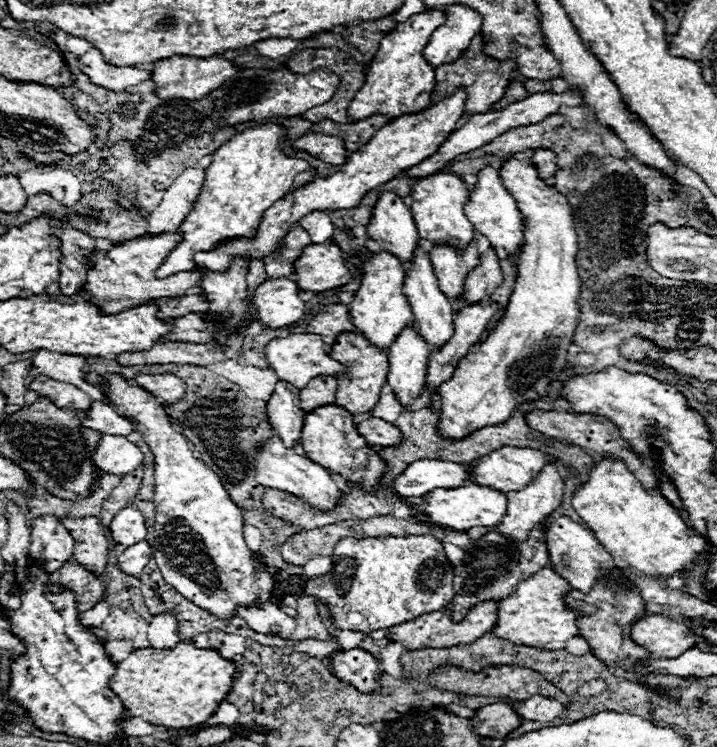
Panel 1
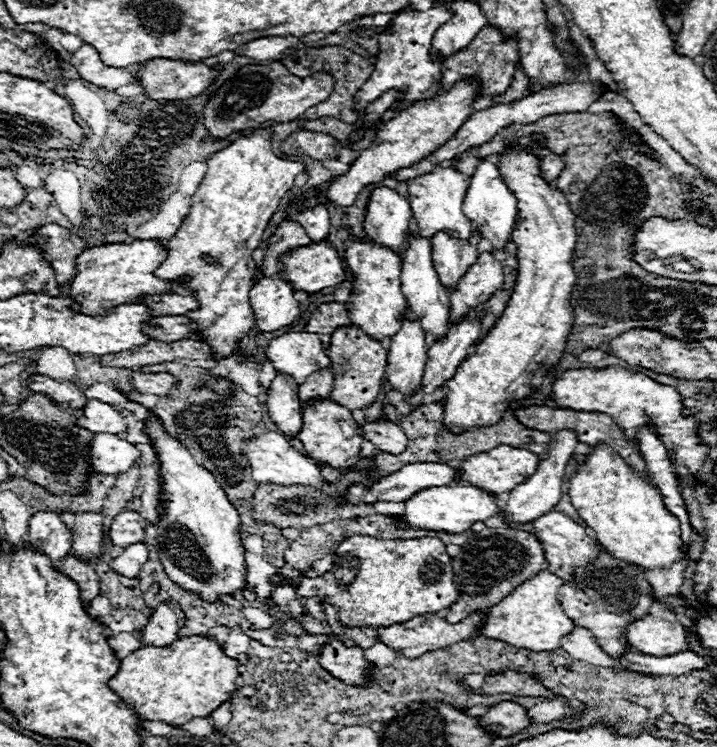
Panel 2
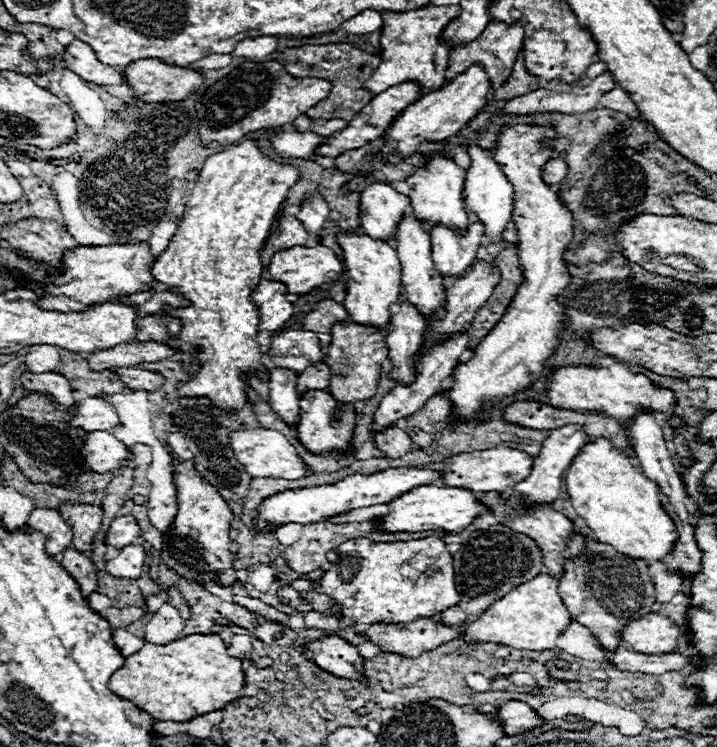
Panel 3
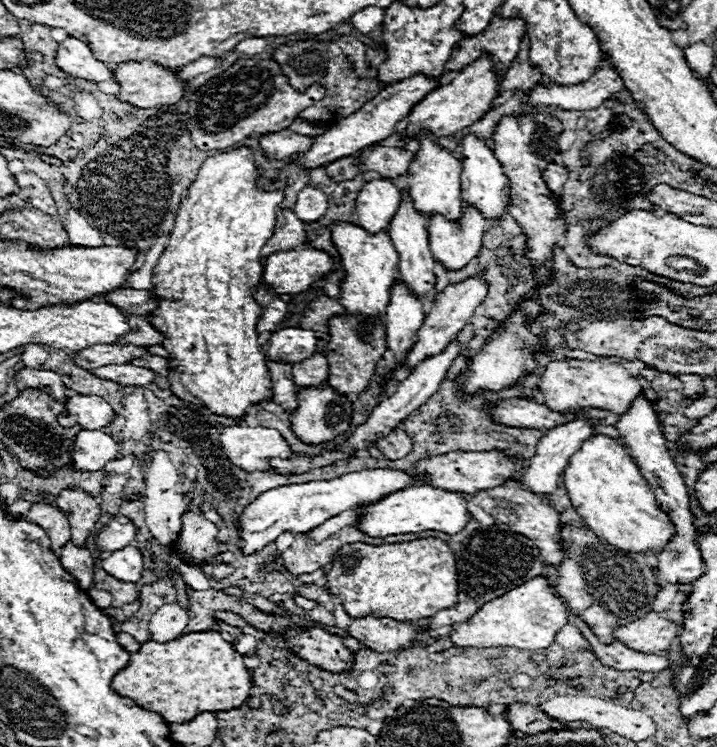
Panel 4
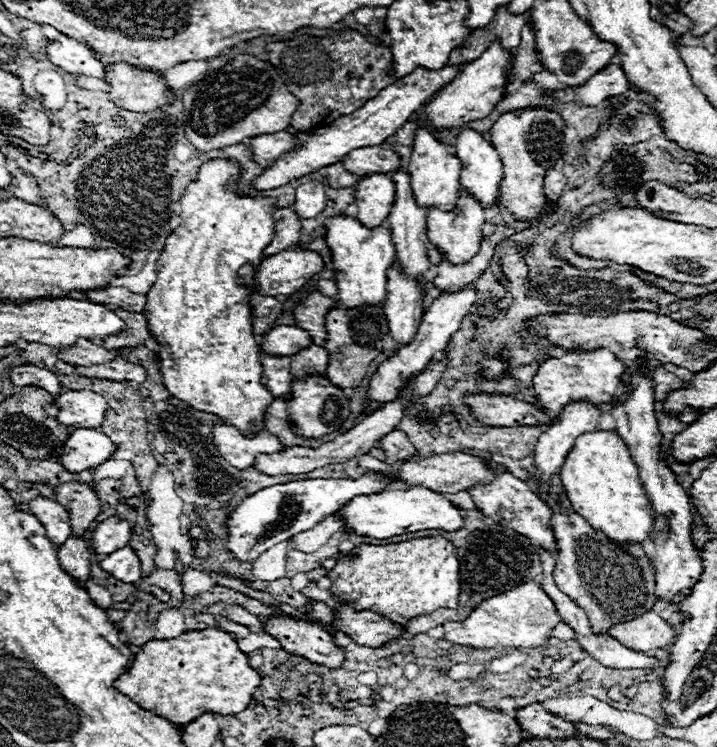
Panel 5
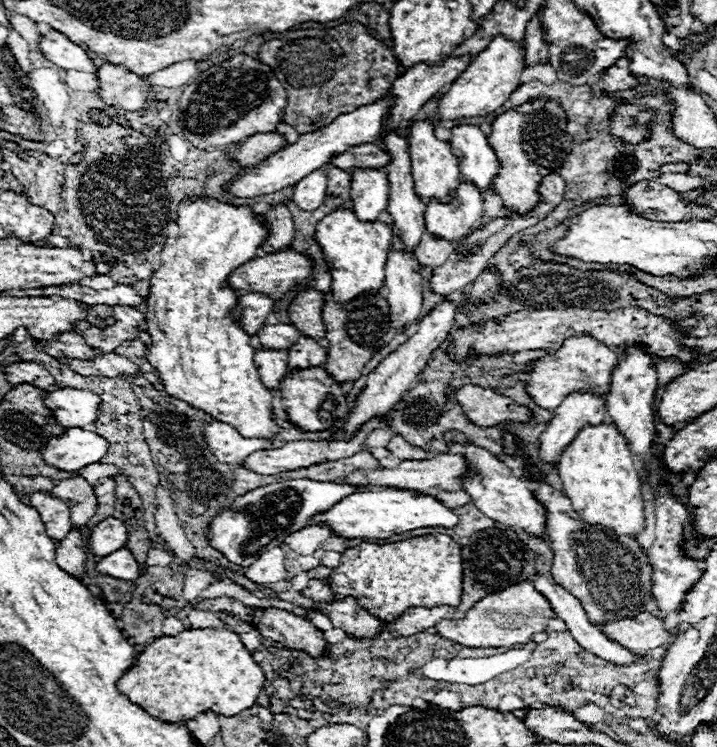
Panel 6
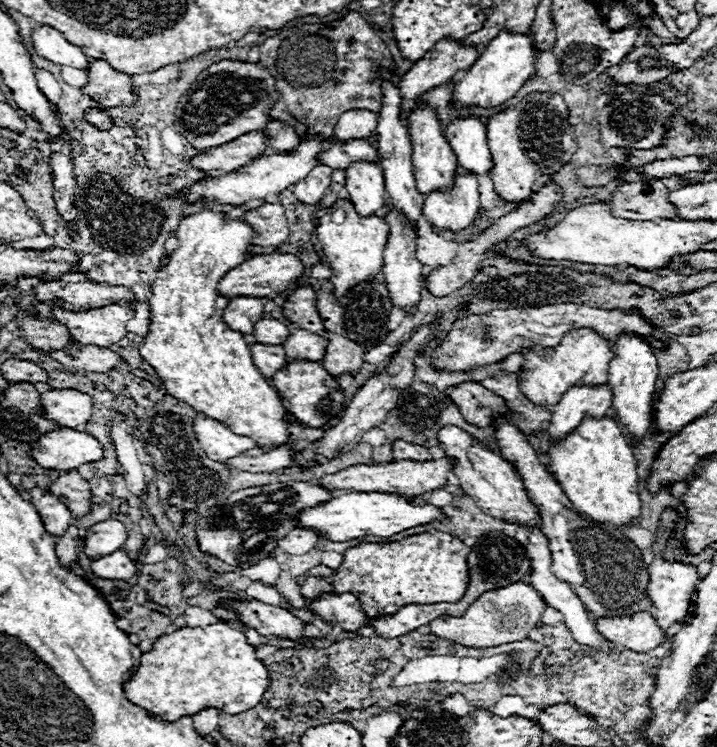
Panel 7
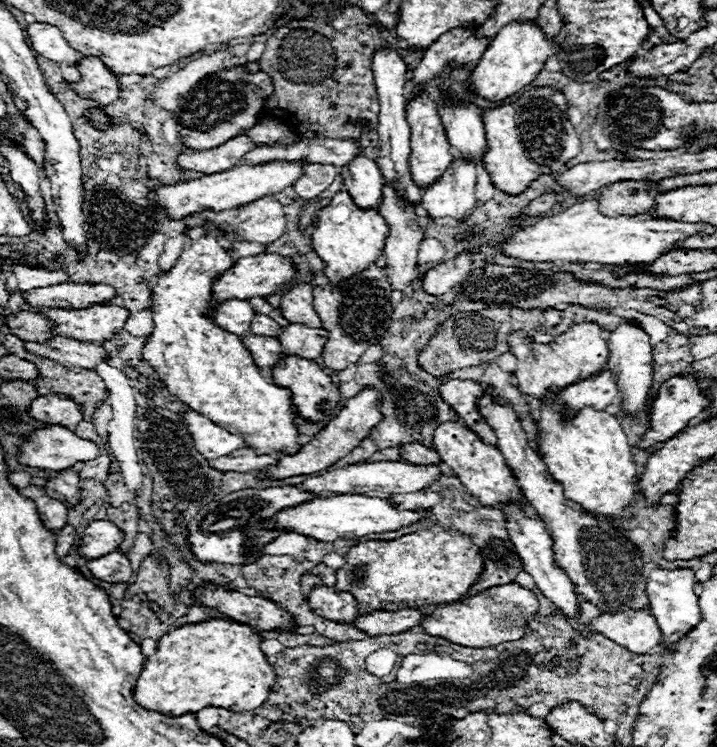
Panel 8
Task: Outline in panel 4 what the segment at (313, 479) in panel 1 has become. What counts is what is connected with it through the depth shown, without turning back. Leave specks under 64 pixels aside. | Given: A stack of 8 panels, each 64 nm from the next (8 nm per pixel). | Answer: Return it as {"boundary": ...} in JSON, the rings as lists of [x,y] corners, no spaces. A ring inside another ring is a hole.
{"boundary":[[[262,426],[224,428],[220,442],[230,462],[246,472],[274,472],[270,458],[290,458],[292,450],[278,430]]]}

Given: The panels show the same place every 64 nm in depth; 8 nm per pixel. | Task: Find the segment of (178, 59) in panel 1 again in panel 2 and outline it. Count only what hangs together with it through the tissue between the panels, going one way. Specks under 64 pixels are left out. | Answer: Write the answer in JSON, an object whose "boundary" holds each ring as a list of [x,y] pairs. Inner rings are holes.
{"boundary":[[[84,44],[78,52],[74,52],[72,66],[78,70],[78,74],[84,80],[88,80],[100,88],[106,88],[106,90],[116,90],[120,86],[136,82],[136,74],[130,72],[128,68],[106,66],[100,60],[98,50],[92,48],[90,44]],[[156,58],[144,64],[138,74],[138,82],[144,86],[146,94],[154,100],[190,100],[194,96],[200,96],[218,76],[222,66],[206,66],[204,62],[182,62],[182,60],[166,60]]]}

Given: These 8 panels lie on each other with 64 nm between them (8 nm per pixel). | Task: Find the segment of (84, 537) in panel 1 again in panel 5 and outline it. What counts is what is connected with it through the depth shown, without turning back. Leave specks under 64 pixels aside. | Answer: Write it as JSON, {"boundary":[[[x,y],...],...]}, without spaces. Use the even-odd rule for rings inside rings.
{"boundary":[[[66,482],[56,488],[56,502],[60,502],[70,514],[72,536],[84,536],[94,518],[100,514],[100,502],[96,492],[80,482]]]}

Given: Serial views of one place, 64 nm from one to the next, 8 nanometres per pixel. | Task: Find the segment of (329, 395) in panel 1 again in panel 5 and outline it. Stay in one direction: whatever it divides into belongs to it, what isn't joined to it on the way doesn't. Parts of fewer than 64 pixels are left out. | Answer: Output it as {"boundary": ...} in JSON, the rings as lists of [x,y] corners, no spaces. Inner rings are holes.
{"boundary":[[[312,344],[310,348],[292,356],[292,376],[294,378],[306,378],[312,374],[326,376],[326,368],[328,368],[328,352],[322,346]]]}

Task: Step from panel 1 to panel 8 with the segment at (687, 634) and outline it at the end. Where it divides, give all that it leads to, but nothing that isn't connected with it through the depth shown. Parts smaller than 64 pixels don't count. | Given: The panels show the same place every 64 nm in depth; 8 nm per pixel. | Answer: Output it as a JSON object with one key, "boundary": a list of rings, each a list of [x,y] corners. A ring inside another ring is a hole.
{"boundary":[[[648,612],[602,614],[592,620],[592,630],[634,654],[648,654],[662,642],[662,632]]]}

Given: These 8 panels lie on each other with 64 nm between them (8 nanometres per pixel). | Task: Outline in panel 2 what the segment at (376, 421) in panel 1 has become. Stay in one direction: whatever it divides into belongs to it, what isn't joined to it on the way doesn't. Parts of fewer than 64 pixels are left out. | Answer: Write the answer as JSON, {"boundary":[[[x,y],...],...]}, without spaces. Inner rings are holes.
{"boundary":[[[374,420],[374,422],[364,422],[360,426],[360,434],[372,442],[376,448],[380,448],[382,452],[404,452],[406,450],[406,434],[402,432],[402,428],[394,422],[388,420]]]}

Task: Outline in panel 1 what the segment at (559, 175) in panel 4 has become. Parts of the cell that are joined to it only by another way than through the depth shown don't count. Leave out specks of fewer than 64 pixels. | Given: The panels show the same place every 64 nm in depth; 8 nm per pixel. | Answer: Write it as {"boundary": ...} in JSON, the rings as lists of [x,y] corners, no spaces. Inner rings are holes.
{"boundary":[[[536,148],[534,150],[534,156],[530,158],[530,162],[536,166],[540,178],[544,178],[544,180],[552,178],[554,172],[556,172],[556,154],[552,150]]]}

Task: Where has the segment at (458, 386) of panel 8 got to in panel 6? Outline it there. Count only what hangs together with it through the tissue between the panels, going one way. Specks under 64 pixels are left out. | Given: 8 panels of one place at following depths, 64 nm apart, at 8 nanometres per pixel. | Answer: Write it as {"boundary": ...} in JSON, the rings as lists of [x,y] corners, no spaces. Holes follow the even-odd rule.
{"boundary":[[[480,386],[460,388],[456,392],[456,400],[460,402],[464,414],[476,422],[476,426],[500,426],[506,422],[522,424],[532,418],[530,408]]]}

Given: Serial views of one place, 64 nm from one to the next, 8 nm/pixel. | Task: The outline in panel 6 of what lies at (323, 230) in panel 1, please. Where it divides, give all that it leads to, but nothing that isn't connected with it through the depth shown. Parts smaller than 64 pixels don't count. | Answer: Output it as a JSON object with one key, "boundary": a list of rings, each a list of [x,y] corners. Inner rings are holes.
{"boundary":[[[314,170],[306,178],[302,178],[294,188],[294,204],[306,212],[320,208],[326,198],[326,182],[328,178],[322,170]]]}

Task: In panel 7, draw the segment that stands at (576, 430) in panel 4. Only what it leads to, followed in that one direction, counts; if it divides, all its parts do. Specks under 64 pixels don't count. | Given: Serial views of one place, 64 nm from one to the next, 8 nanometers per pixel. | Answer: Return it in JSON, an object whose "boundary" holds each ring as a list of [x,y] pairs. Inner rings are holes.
{"boundary":[[[602,384],[602,386],[574,386],[574,388],[570,388],[562,396],[562,400],[552,408],[552,422],[550,422],[548,430],[546,430],[550,446],[552,446],[552,442],[560,442],[562,438],[566,438],[582,422],[584,416],[592,416],[592,418],[606,416],[610,404],[612,404],[612,390],[608,388],[608,384]]]}

